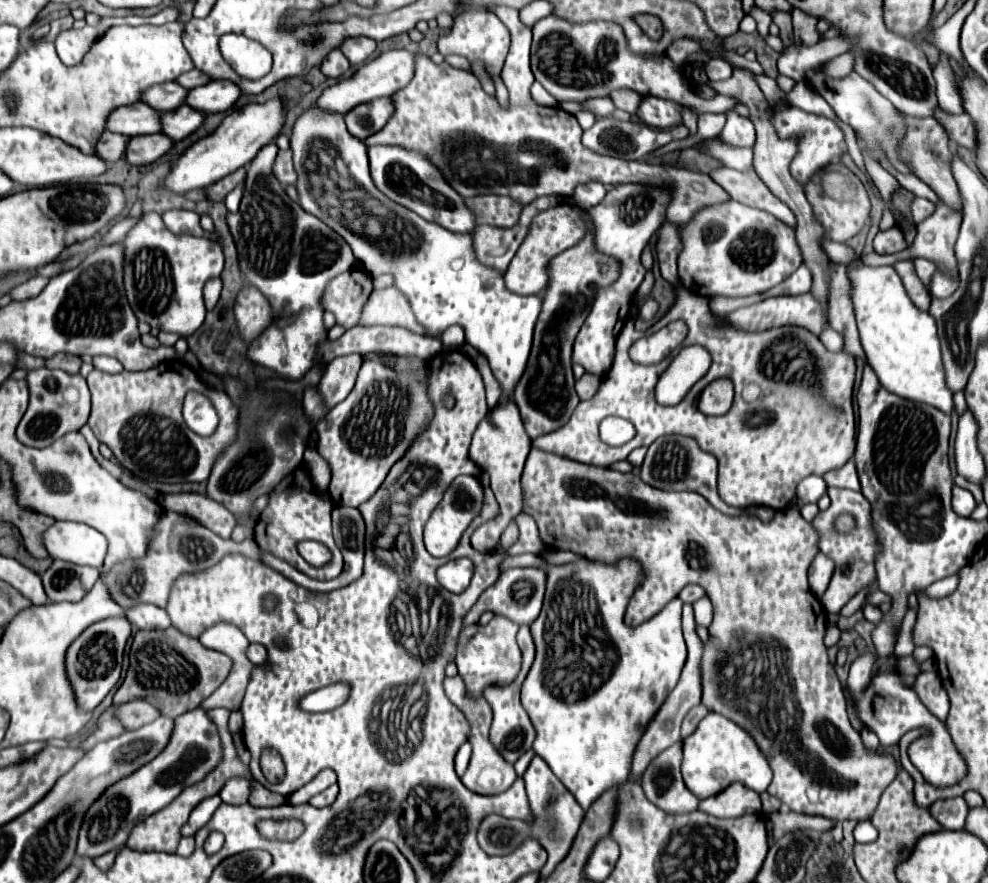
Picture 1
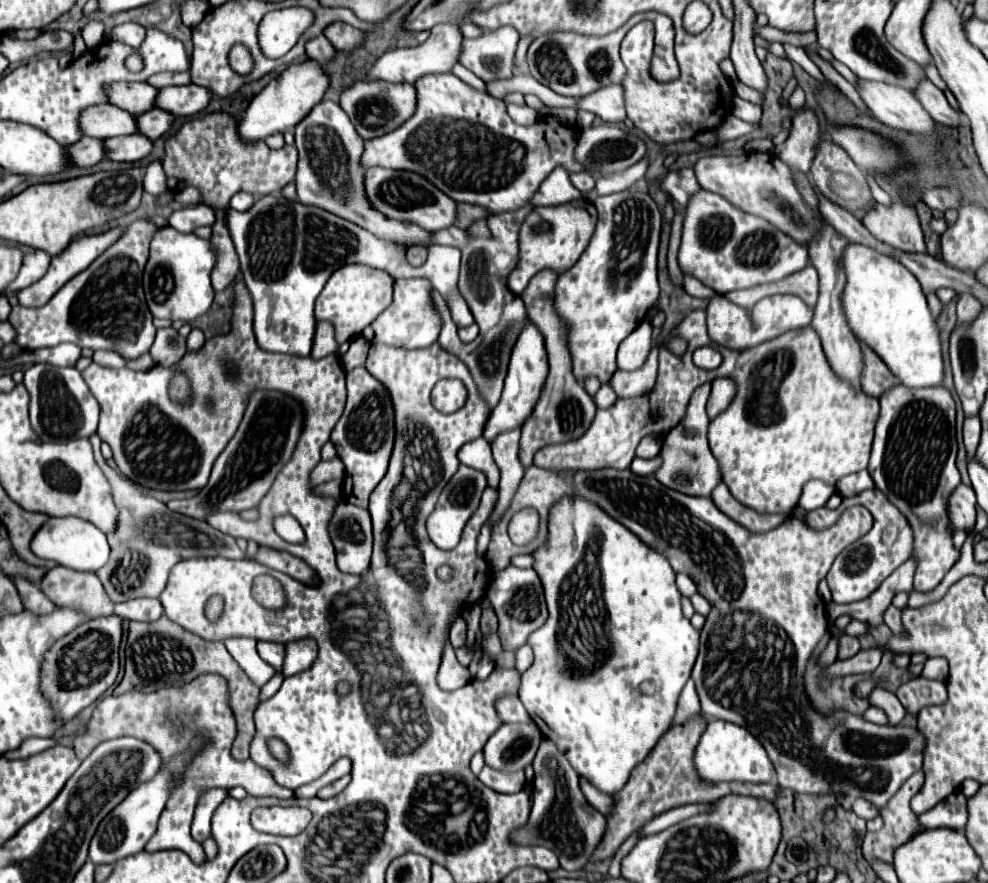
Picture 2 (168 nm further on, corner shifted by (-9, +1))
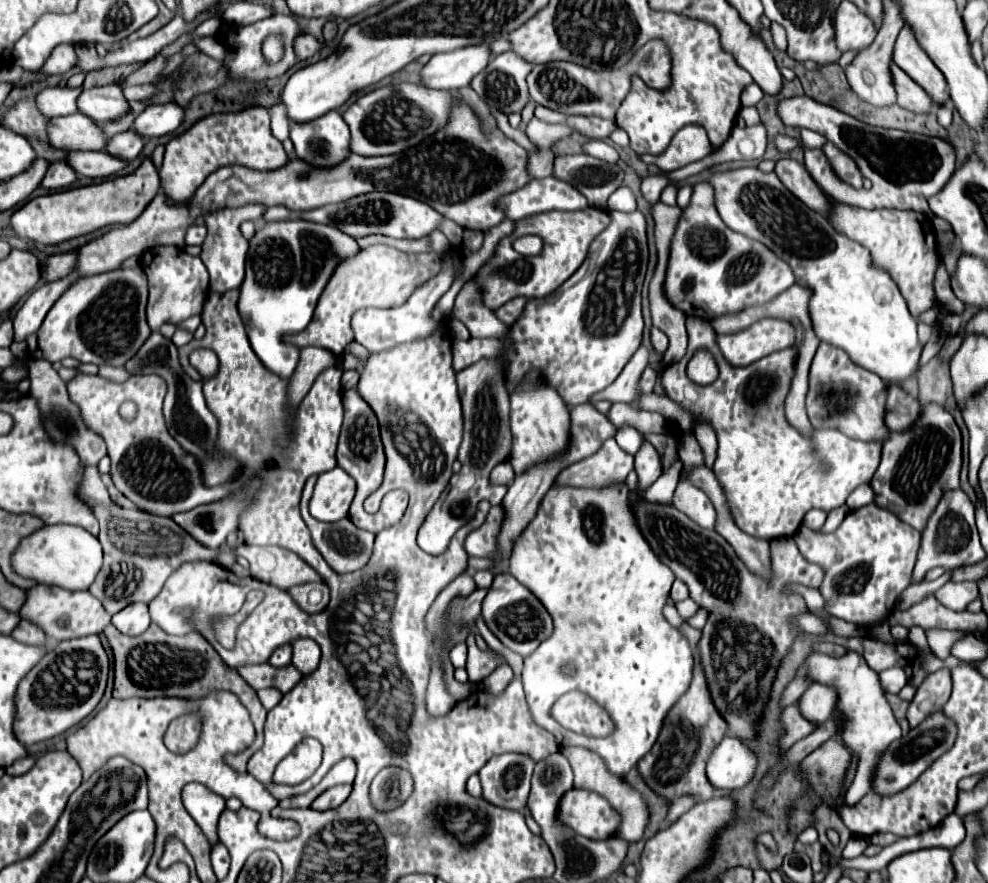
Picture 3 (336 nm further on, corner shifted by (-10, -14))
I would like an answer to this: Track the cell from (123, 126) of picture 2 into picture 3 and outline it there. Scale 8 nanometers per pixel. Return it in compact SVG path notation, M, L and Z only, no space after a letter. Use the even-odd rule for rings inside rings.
M80 112L48 122L48 142L58 150L104 150L106 140L98 124Z

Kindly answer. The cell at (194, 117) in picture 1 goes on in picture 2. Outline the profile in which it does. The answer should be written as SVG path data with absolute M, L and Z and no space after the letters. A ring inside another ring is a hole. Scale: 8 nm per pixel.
M159 107L151 109L149 113L143 113L143 115L137 117L137 125L141 125L139 133L151 137L153 141L159 139L159 137L163 137L171 129L173 121L175 121L175 115L169 113L169 111L163 111Z

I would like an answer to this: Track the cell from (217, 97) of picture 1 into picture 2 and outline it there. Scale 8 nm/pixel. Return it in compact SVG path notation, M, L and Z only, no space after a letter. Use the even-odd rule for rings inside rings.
M185 85L185 87L165 87L161 89L161 101L157 101L157 107L179 115L197 115L201 113L213 99L213 93L207 87L199 85Z

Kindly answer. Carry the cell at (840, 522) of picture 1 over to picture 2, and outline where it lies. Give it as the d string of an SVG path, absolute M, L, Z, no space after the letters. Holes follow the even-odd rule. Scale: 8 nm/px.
M531 465L525 471L525 477L519 485L513 505L509 507L509 513L505 513L505 517L497 523L497 529L493 529L485 557L495 571L501 571L511 565L511 557L519 553L533 553L545 545L549 511L561 497L565 497L565 493L583 497L589 503L599 505L609 517L625 525L643 543L663 553L665 559L671 563L673 571L689 575L695 581L699 593L713 605L713 611L705 621L705 629L701 629L699 657L691 675L701 697L701 711L707 717L741 725L751 735L755 735L775 765L781 789L791 789L795 793L815 797L829 793L843 795L849 799L861 797L873 803L877 811L881 811L897 793L897 789L905 783L905 779L921 769L925 739L921 739L921 733L917 729L903 725L875 725L869 723L863 715L855 715L849 711L833 709L831 713L821 713L811 703L805 691L803 679L807 661L811 659L811 653L829 629L825 603L817 593L817 585L821 579L825 579L837 553L841 553L853 541L861 539L873 527L873 517L865 507L853 505L845 509L837 523L827 529L813 529L803 521L789 517L779 527L767 533L751 533L743 525L735 523L731 517L727 517L723 511L719 511L711 497L683 495L679 491L663 487L655 477L639 477L629 469L549 471ZM525 507L533 507L539 511L539 535L529 545L517 547L507 535L507 525L511 517Z

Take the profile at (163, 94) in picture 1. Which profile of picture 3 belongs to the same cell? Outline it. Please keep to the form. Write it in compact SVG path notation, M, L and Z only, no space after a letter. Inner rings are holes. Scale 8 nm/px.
M100 86L100 88L84 88L76 100L78 112L86 114L96 122L114 120L122 116L128 108L126 98L122 96L120 86Z

